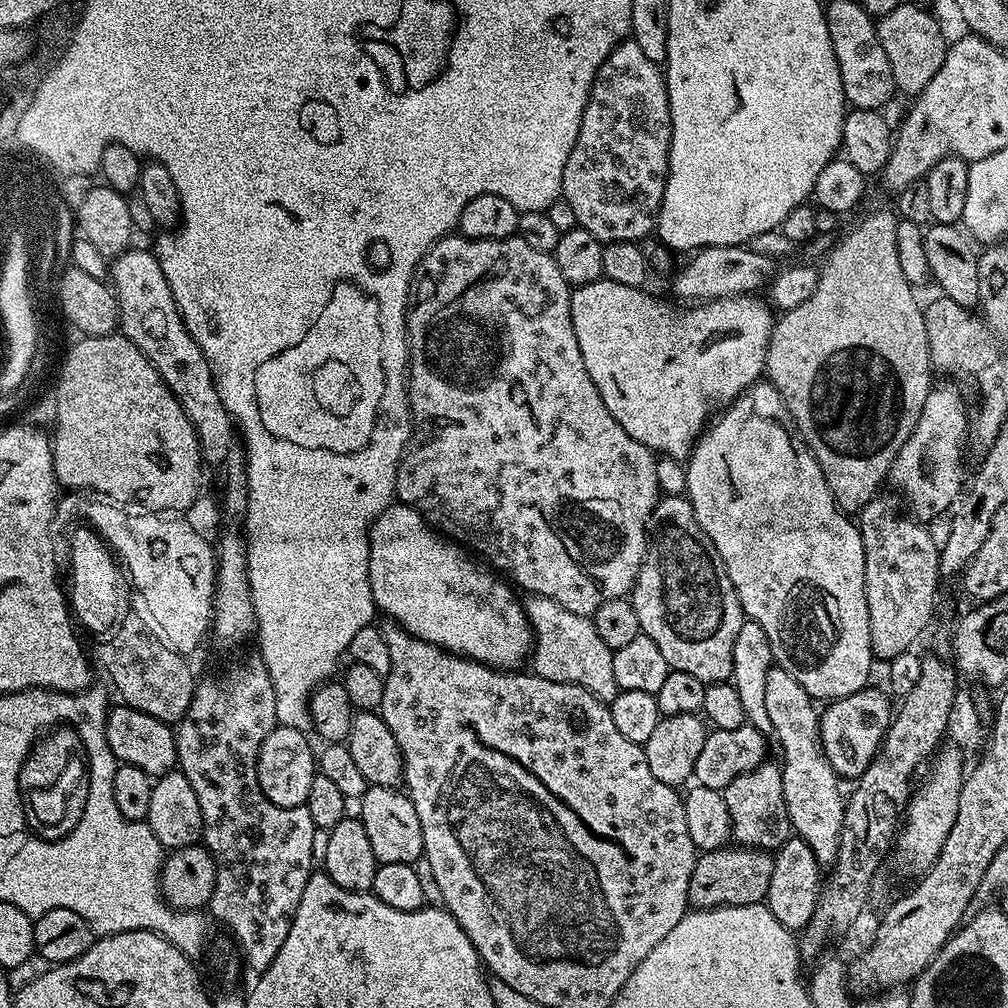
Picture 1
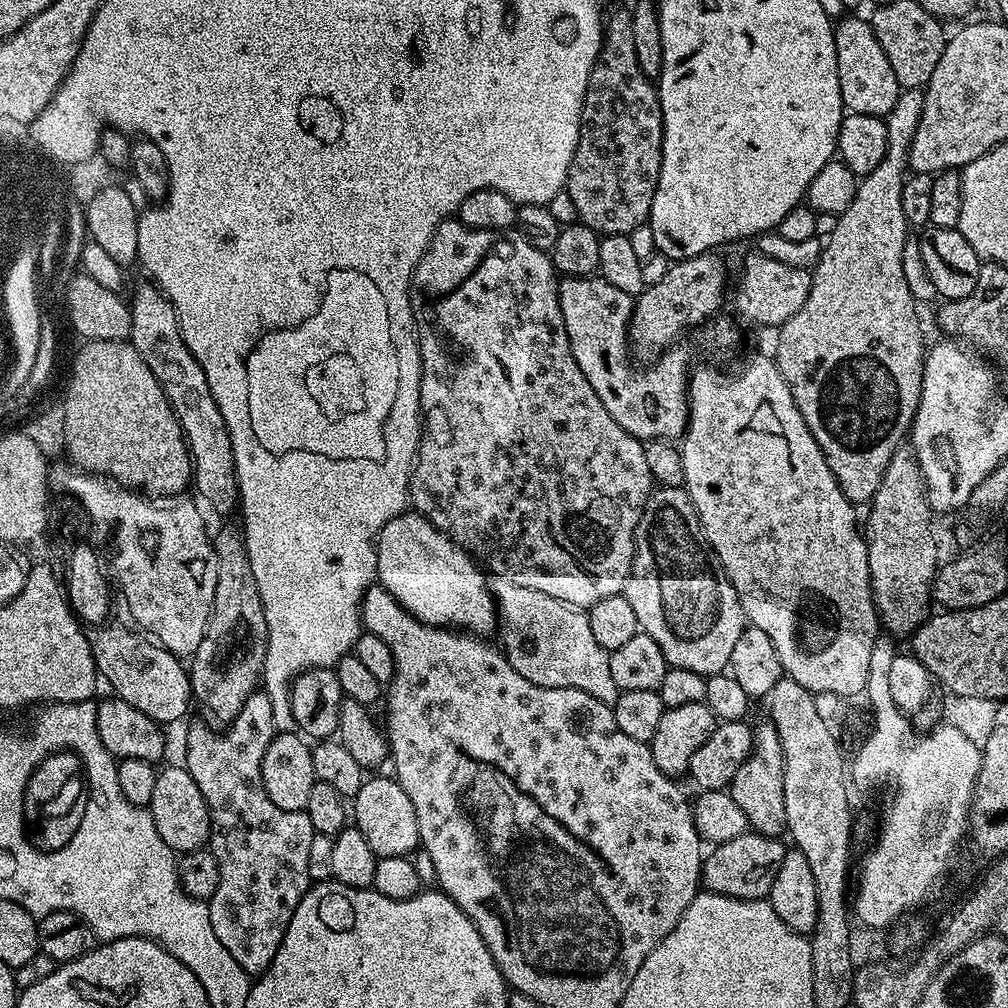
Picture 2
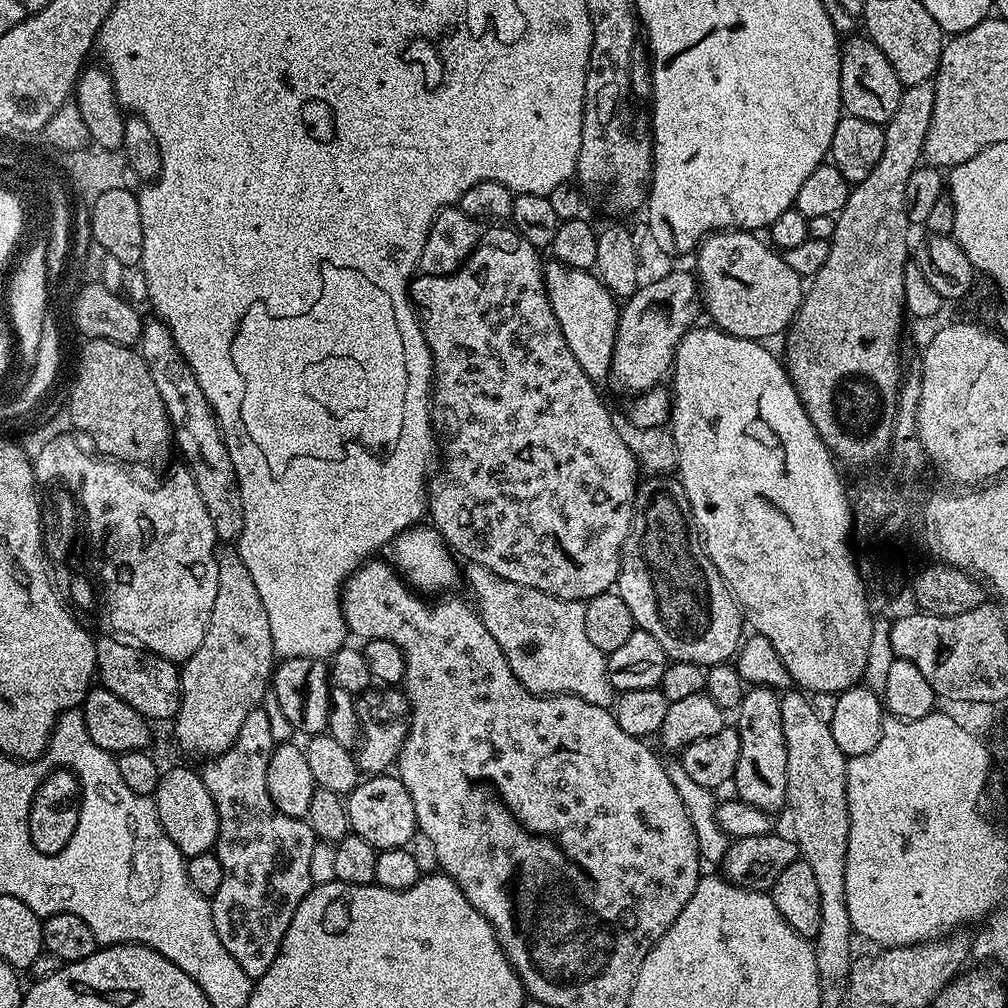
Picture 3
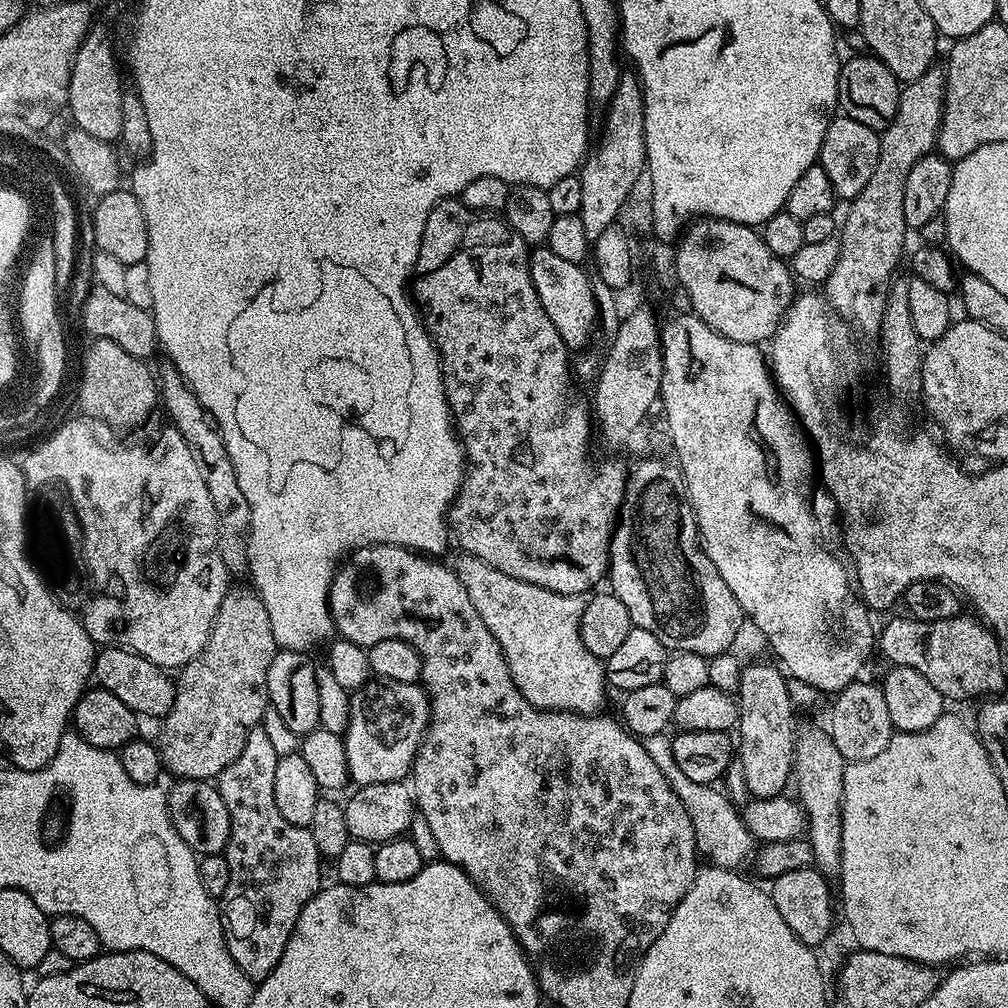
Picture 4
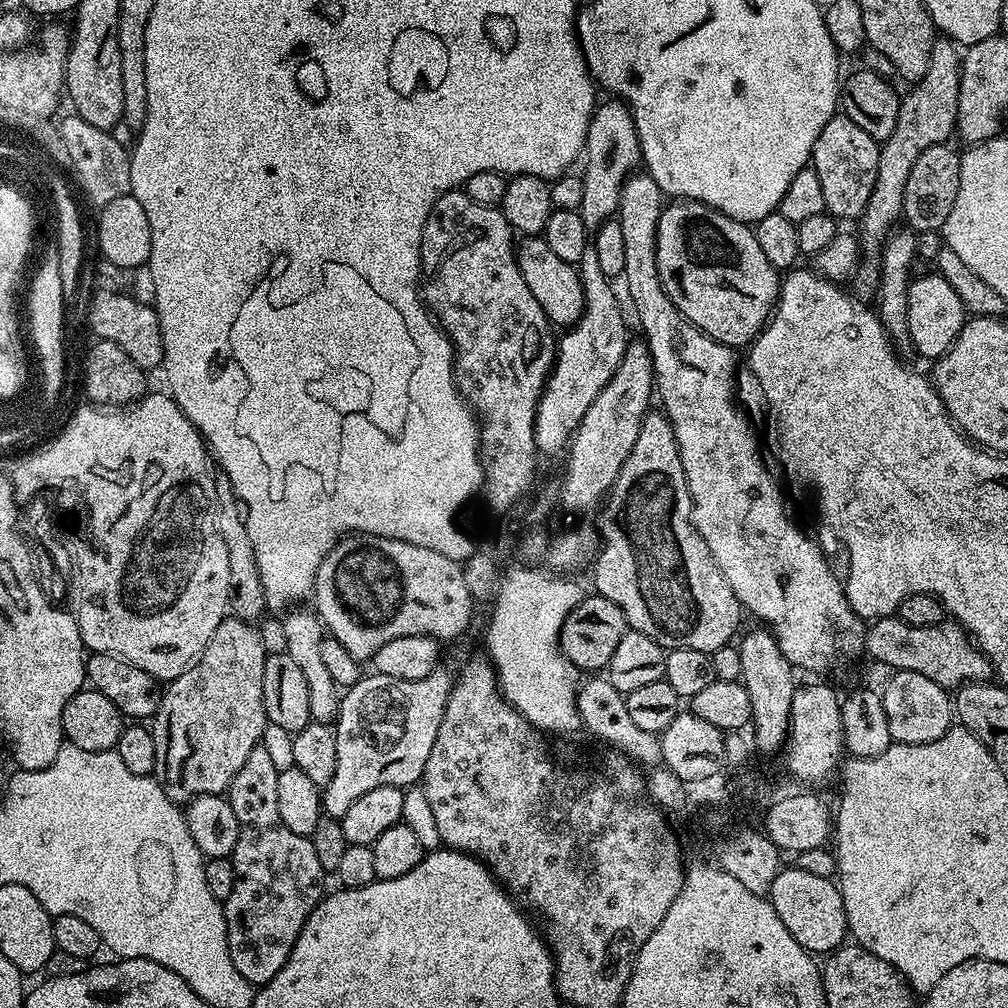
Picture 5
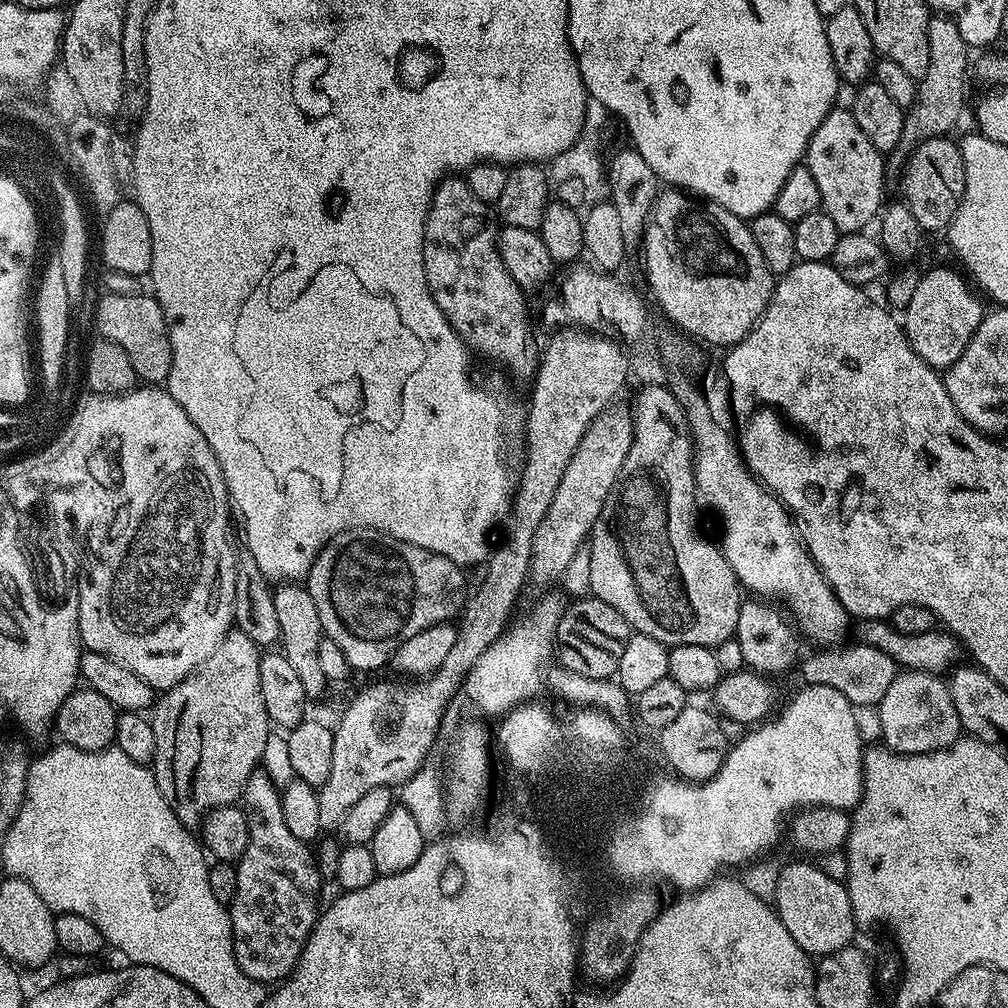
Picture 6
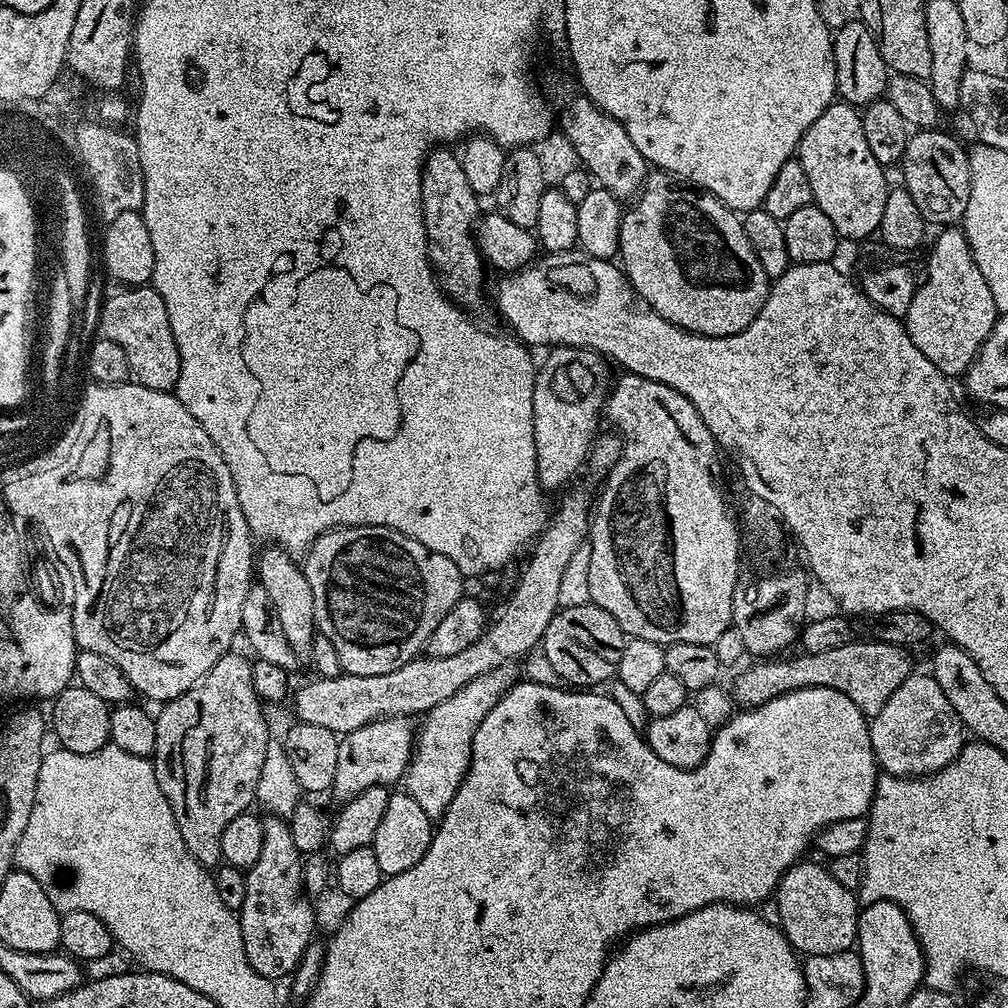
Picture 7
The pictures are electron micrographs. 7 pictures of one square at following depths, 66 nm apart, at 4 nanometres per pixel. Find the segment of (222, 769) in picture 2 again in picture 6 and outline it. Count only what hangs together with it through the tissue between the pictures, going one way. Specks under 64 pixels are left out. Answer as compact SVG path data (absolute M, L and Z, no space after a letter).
M262 770L250 774L242 797L244 817L248 823L248 842L244 853L235 861L238 890L228 908L228 917L232 920L234 958L238 966L242 966L242 974L254 978L265 986L287 980L300 961L308 935L316 925L318 915L316 899L320 896L320 884L322 885L313 849L305 841L294 838L294 834L290 834L289 828L286 827L280 794L281 789Z

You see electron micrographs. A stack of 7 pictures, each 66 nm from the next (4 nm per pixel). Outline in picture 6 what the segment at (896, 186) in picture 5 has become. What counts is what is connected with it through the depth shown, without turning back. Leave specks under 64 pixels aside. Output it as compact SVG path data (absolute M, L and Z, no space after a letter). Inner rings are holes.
M932 14L928 17L928 41L930 42L930 66L926 74L919 77L916 88L916 101L904 113L904 129L900 138L899 150L891 153L890 160L903 165L905 154L911 153L916 145L935 136L948 136L951 128L960 120L964 112L964 87L970 76L970 49L962 38L958 26L952 17L943 14ZM904 152L904 153L903 153ZM903 153L903 154L902 154Z

